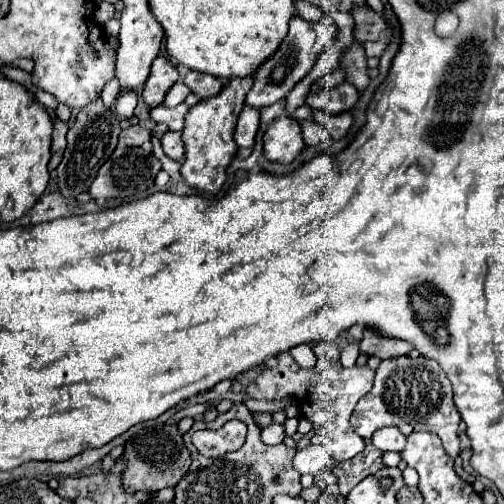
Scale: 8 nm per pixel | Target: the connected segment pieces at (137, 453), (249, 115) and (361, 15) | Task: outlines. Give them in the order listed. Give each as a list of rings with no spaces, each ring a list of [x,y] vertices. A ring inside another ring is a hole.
[[[161,425],[157,429],[145,429],[145,431],[137,433],[135,437],[131,437],[125,443],[123,459],[127,463],[125,471],[121,473],[123,489],[127,493],[147,491],[149,495],[157,493],[165,487],[175,487],[191,465],[191,455],[187,451],[187,447],[183,445],[177,425]]]
[[[245,105],[237,119],[237,127],[233,135],[237,147],[253,147],[257,127],[259,127],[259,109],[251,109],[249,105]]]
[[[355,5],[351,15],[355,19],[355,39],[359,43],[379,39],[387,27],[385,21],[369,5]]]

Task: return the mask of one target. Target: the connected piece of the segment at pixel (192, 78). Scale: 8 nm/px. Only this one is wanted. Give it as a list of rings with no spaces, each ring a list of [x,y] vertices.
[[[189,71],[183,81],[199,99],[217,95],[221,91],[221,87],[225,85],[225,81],[219,79],[219,77],[211,77],[211,75],[205,75],[205,73],[195,73],[195,71]]]

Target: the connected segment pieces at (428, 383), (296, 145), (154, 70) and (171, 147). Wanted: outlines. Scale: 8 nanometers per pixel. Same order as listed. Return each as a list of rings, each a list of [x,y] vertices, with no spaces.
[[[395,357],[381,361],[375,373],[373,389],[357,403],[351,415],[351,425],[355,433],[363,439],[369,439],[375,429],[387,425],[397,427],[403,435],[409,435],[413,431],[429,431],[439,435],[447,455],[451,457],[457,457],[461,451],[457,437],[459,421],[461,417],[453,403],[449,379],[439,369],[437,361],[423,357]]]
[[[287,115],[277,117],[263,135],[263,155],[269,161],[291,163],[303,147],[299,123]]]
[[[157,57],[151,65],[151,75],[145,81],[145,89],[143,89],[143,99],[147,107],[157,107],[163,101],[169,87],[177,83],[177,79],[179,79],[179,73],[175,65],[165,57]]]
[[[169,131],[161,137],[161,143],[163,143],[163,151],[167,157],[175,159],[175,161],[181,161],[183,155],[185,155],[185,147],[183,147],[183,141],[181,141],[181,133],[177,131]]]

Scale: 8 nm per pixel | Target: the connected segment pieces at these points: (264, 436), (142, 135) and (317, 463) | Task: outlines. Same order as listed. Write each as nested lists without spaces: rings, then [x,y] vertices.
[[[271,423],[269,427],[265,427],[261,431],[261,441],[265,445],[277,445],[285,439],[285,433],[283,433],[283,425],[277,425],[277,423]]]
[[[131,125],[129,129],[123,129],[121,135],[119,135],[119,143],[123,145],[129,145],[129,147],[137,147],[137,145],[143,145],[145,141],[149,141],[151,133],[139,125]]]
[[[307,445],[305,449],[299,449],[293,457],[295,469],[303,473],[319,473],[331,465],[331,453],[323,445]]]

